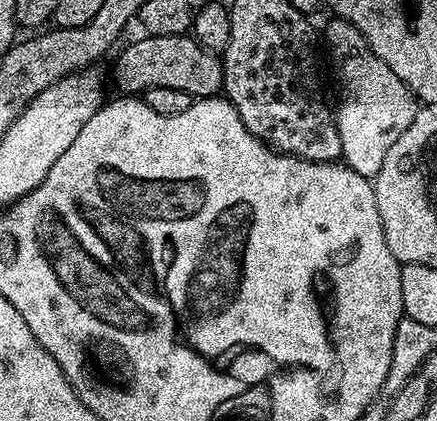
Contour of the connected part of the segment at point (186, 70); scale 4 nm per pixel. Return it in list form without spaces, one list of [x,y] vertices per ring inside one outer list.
[[[140,35],[116,61],[116,85],[128,95],[140,95],[152,87],[172,87],[193,97],[215,97],[224,88],[224,63],[211,49],[204,49],[191,35]]]

